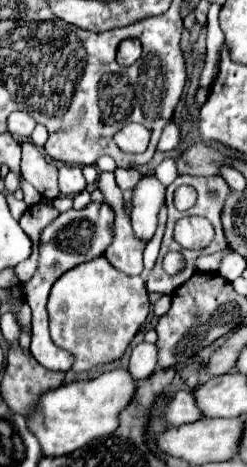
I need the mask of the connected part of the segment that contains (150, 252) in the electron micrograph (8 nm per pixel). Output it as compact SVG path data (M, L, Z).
M167 208L161 210L159 214L159 226L157 226L157 232L155 236L149 240L149 244L145 246L145 252L143 252L143 262L145 262L145 272L149 272L157 260L157 254L159 254L159 244L161 244L161 238L163 238L163 232L165 232L165 218L167 218Z

